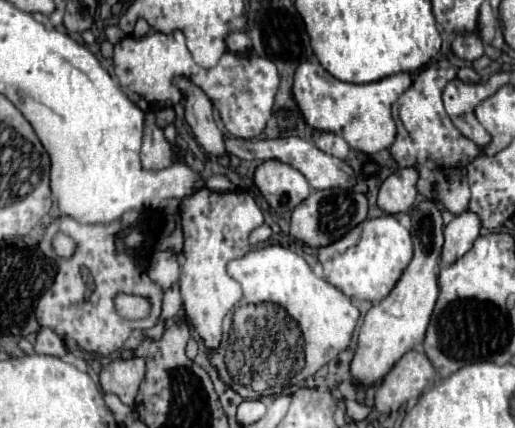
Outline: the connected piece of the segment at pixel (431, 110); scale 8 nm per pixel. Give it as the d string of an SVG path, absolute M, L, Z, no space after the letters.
M448 59L434 61L416 75L412 85L396 101L398 121L406 133L396 135L396 141L390 147L390 151L400 167L418 169L420 173L418 191L422 197L436 197L450 213L460 215L468 211L468 201L470 201L470 189L468 189L464 165L472 161L478 153L494 155L498 153L498 149L494 149L494 143L490 143L486 149L478 149L452 125L450 117L442 107L442 91L446 83L452 81L454 77L456 77L456 69L448 63Z

